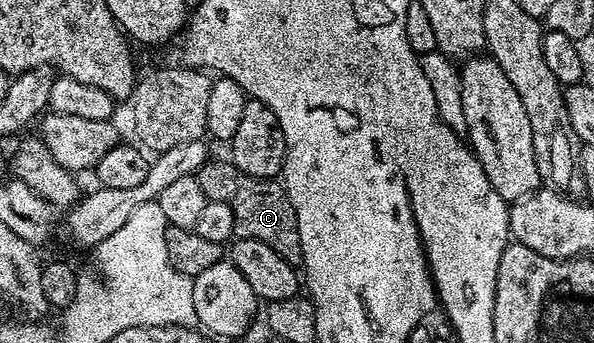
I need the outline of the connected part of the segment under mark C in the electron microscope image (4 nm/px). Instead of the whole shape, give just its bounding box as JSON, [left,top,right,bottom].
[196,158,301,264]

